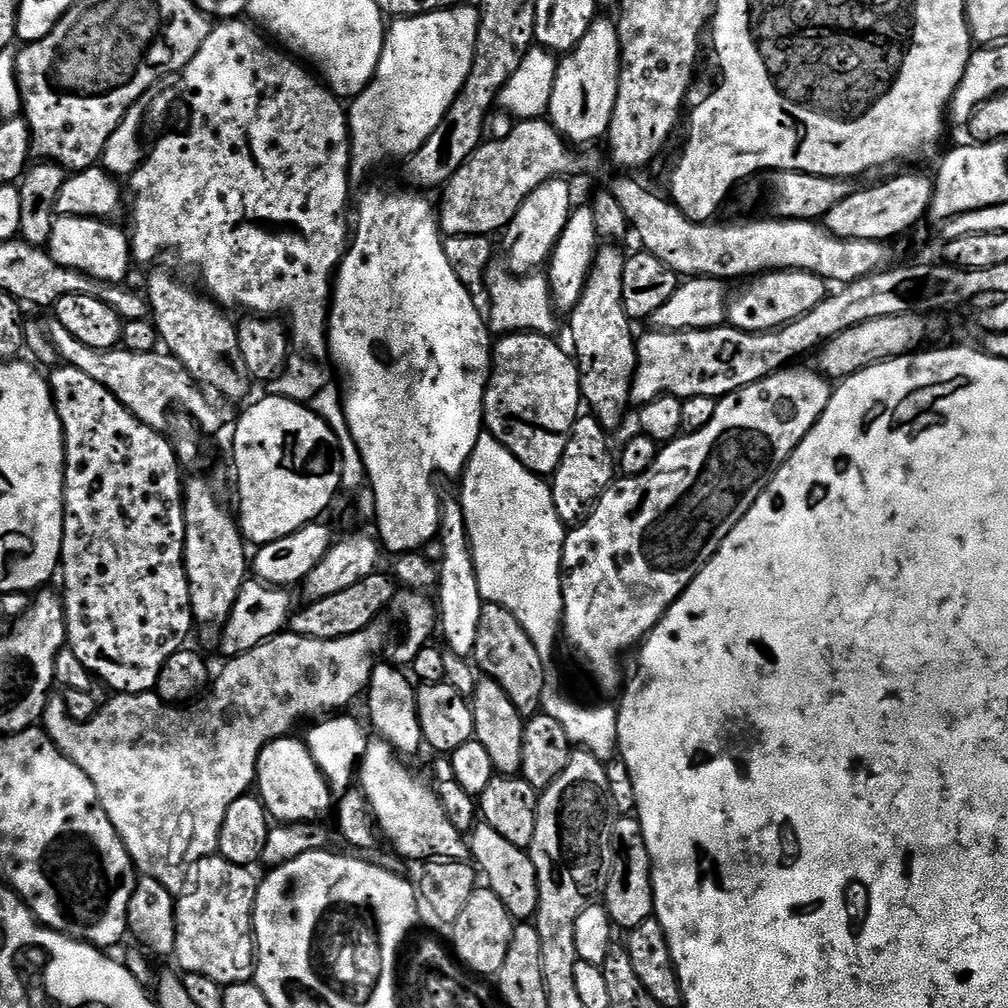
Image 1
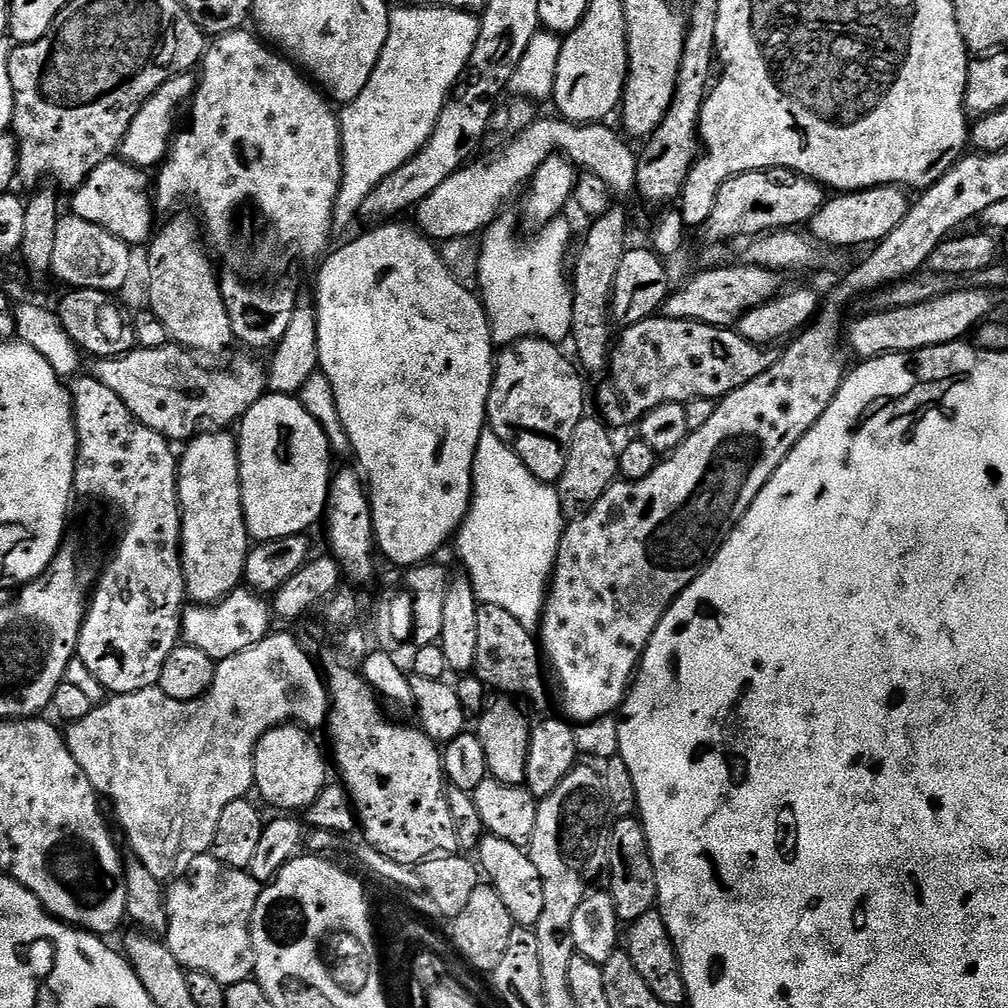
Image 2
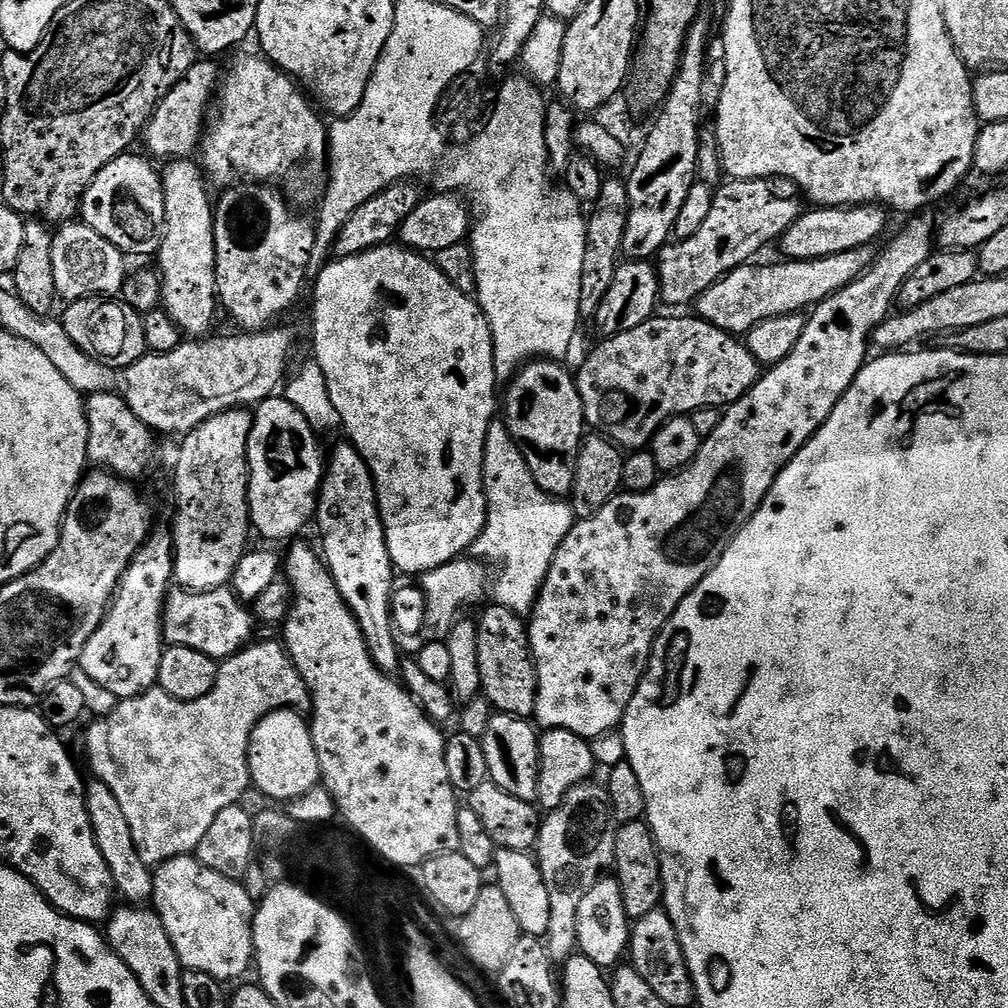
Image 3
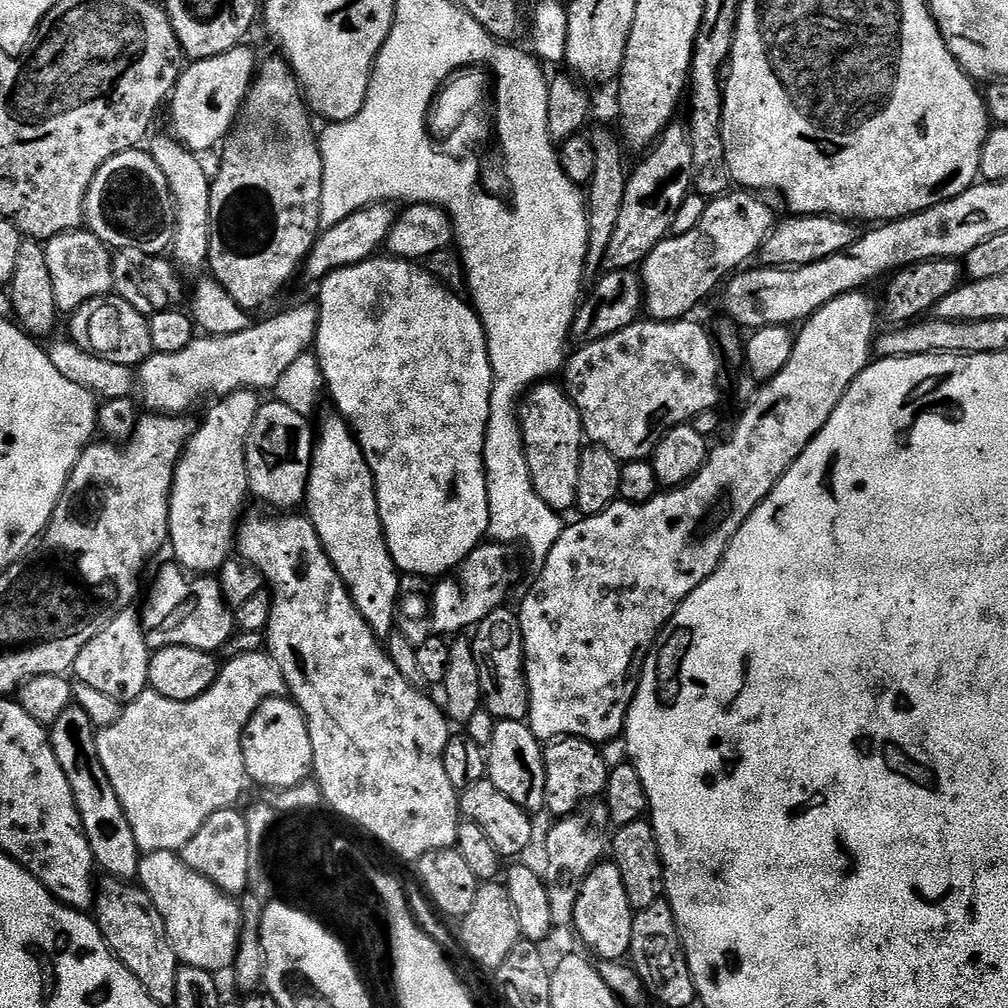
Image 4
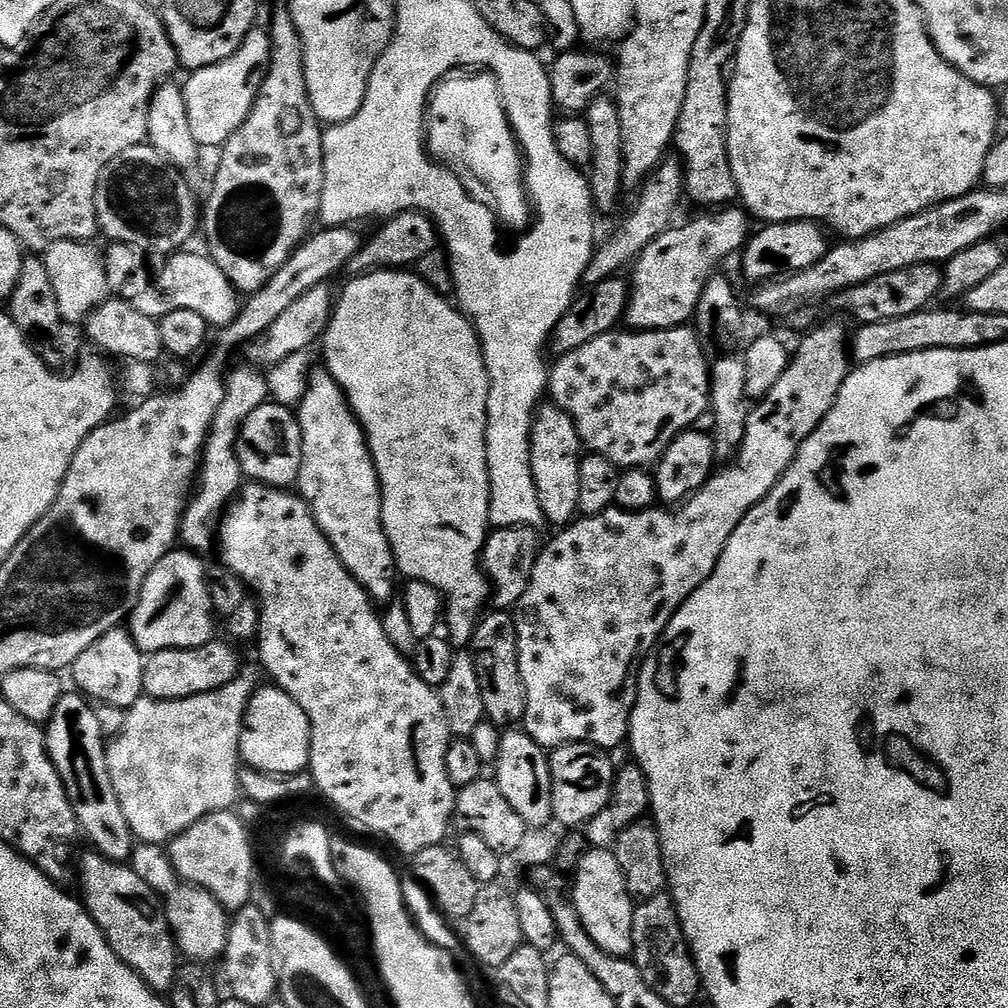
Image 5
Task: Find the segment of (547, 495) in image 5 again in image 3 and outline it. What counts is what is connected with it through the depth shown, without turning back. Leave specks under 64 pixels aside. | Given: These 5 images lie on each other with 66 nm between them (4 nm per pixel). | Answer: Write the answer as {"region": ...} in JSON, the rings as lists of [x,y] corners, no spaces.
{"region":[[[537,358],[521,367],[507,385],[508,393],[502,396],[502,419],[508,427],[508,433],[514,438],[534,482],[548,496],[557,498],[571,497],[574,486],[576,463],[580,453],[580,443],[586,435],[586,421],[582,398],[578,394],[575,375],[564,369],[563,363],[555,360]]]}

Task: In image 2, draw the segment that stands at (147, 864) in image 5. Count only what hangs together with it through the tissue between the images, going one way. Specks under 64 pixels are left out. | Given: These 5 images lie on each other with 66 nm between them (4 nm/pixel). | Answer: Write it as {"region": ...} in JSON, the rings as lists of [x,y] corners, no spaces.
{"region":[[[211,854],[191,857],[187,864],[188,877],[173,879],[164,897],[170,954],[188,972],[210,974],[210,978],[218,978],[225,986],[249,979],[256,955],[242,952],[246,950],[246,940],[252,940],[252,915],[262,886],[247,870],[226,866]]]}

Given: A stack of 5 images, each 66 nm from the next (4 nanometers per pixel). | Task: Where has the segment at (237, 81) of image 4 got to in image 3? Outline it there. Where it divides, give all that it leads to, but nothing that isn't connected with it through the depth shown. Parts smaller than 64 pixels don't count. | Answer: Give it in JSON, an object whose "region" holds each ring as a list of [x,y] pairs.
{"region":[[[208,58],[197,59],[192,69],[184,75],[160,100],[160,105],[153,112],[148,122],[146,137],[148,136],[148,148],[151,155],[168,156],[164,158],[188,158],[192,151],[199,149],[202,137],[206,132],[206,120],[204,115],[208,112],[208,103],[213,103],[218,92],[218,85],[222,80],[222,68]]]}

